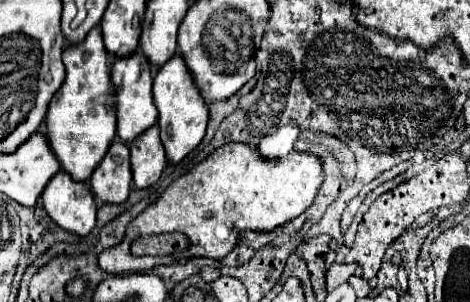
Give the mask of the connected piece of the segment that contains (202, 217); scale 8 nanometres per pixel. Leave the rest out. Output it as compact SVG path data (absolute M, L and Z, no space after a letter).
M227 143L207 155L199 165L171 181L155 203L131 219L125 239L117 247L107 247L97 255L97 263L107 273L141 273L163 265L163 257L131 257L129 247L143 235L181 231L189 239L185 257L223 259L237 243L239 231L271 231L301 215L323 183L319 159L309 153L291 151L279 159L263 159L255 147Z

